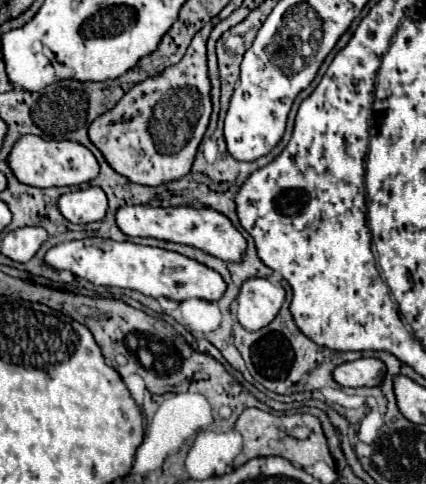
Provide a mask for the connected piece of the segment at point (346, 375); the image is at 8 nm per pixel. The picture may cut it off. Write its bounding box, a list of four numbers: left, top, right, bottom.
[332,357,386,387]

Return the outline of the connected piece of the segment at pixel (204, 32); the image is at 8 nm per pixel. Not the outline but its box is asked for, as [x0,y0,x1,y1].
[88,23,214,185]

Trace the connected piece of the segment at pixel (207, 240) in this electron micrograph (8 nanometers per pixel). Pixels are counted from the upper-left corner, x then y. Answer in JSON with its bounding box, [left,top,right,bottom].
[116,205,246,261]

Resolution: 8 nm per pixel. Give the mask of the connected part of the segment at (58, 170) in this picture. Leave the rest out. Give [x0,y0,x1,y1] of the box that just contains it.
[6,135,100,187]

